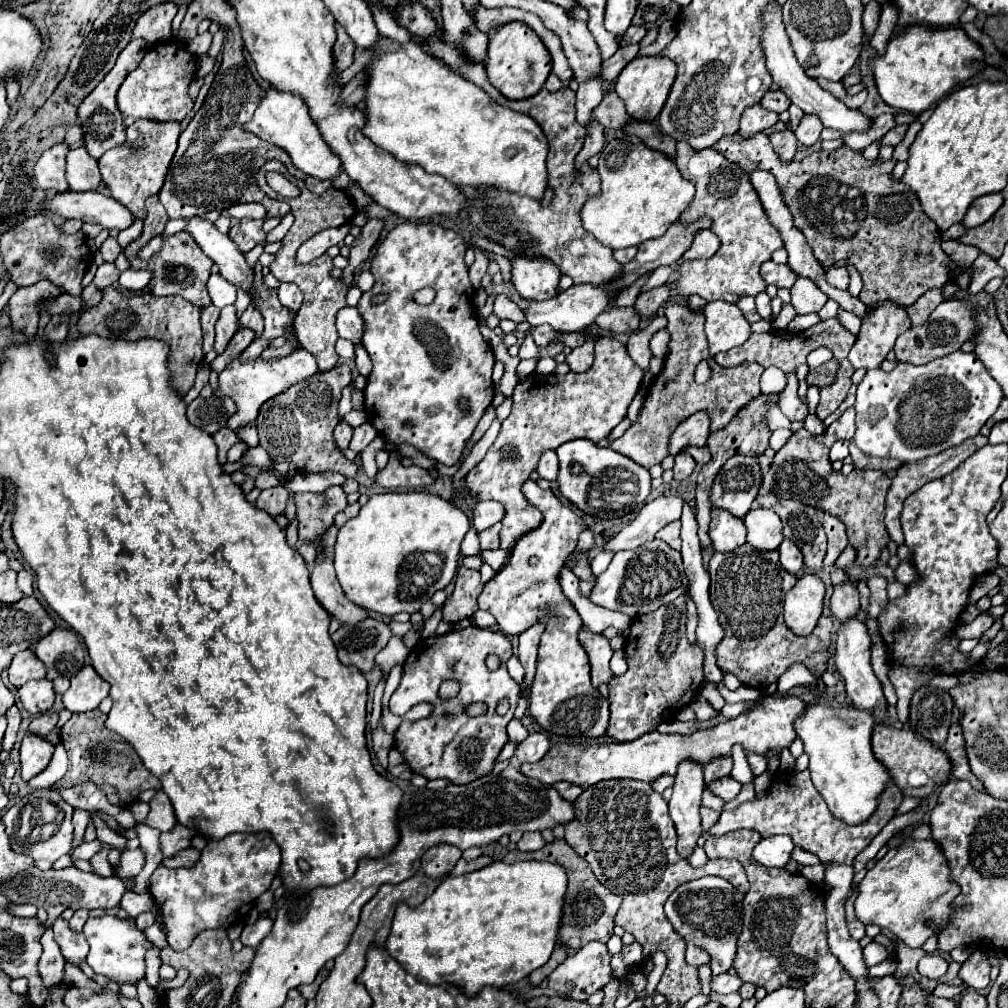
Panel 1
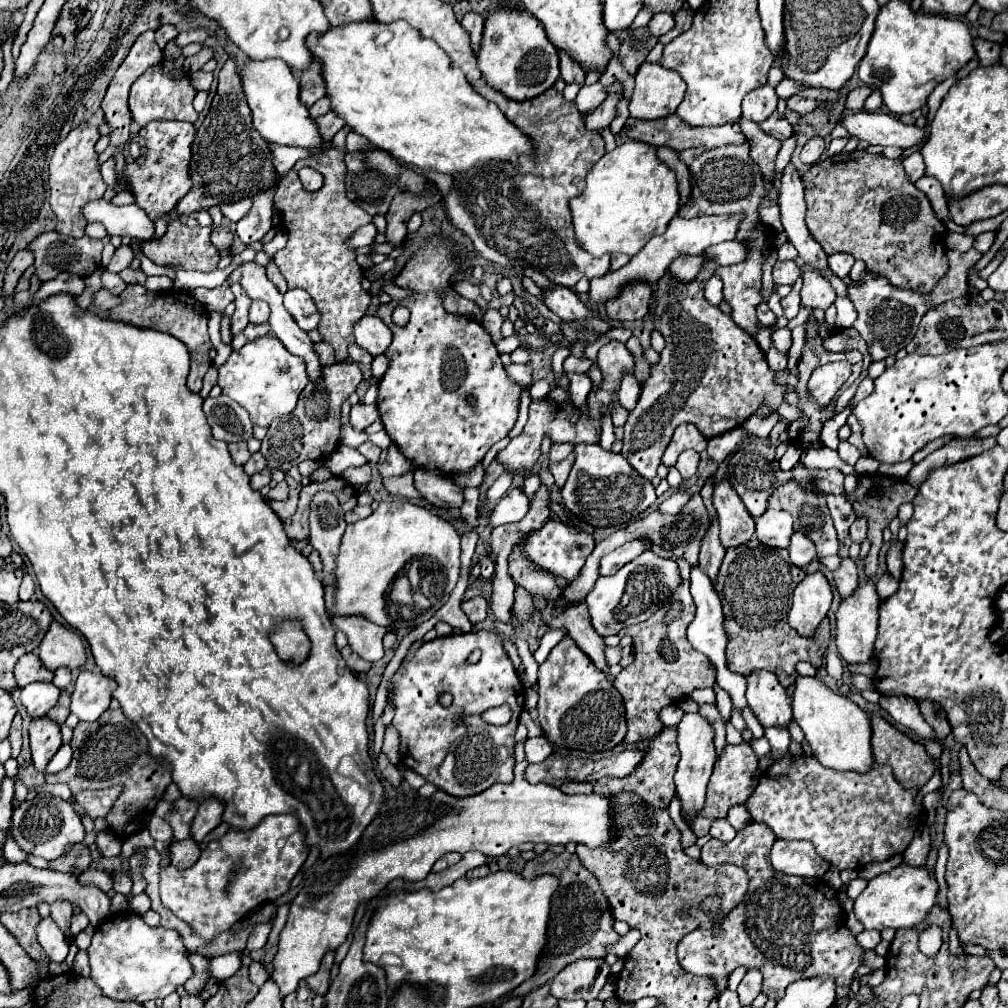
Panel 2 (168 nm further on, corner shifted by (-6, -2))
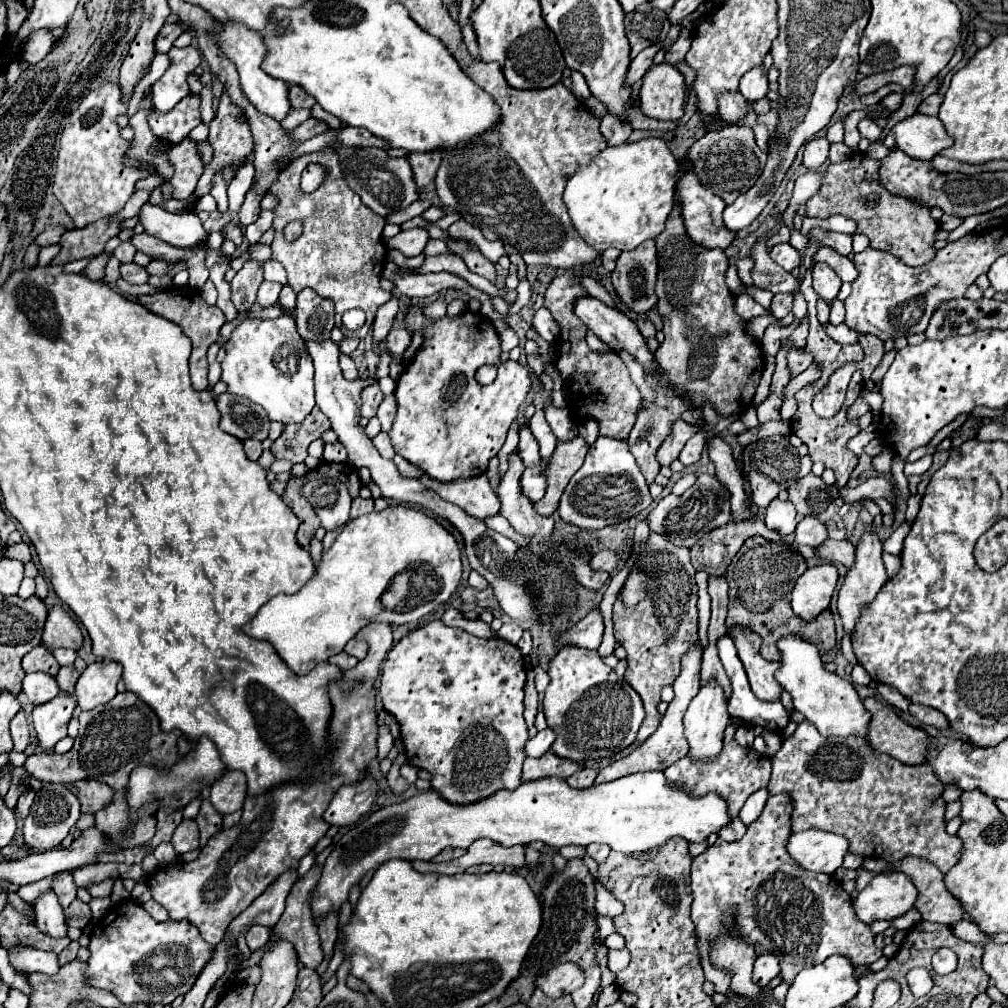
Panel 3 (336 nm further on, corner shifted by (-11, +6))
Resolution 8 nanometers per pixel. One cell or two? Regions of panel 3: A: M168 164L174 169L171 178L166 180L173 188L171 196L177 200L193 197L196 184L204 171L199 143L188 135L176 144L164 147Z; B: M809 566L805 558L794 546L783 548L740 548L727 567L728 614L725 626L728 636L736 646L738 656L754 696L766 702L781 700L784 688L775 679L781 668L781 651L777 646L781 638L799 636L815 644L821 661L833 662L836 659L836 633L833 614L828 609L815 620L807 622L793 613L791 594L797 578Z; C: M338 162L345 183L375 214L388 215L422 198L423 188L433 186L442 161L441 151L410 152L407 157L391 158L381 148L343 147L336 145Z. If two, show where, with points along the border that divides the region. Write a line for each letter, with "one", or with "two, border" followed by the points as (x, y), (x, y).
A: one
B: two, border (728, 631), (742, 626), (756, 633), (760, 638), (759, 653), (766, 659), (779, 661)
C: two, border (406, 157), (411, 168), (412, 180), (416, 189), (421, 194)

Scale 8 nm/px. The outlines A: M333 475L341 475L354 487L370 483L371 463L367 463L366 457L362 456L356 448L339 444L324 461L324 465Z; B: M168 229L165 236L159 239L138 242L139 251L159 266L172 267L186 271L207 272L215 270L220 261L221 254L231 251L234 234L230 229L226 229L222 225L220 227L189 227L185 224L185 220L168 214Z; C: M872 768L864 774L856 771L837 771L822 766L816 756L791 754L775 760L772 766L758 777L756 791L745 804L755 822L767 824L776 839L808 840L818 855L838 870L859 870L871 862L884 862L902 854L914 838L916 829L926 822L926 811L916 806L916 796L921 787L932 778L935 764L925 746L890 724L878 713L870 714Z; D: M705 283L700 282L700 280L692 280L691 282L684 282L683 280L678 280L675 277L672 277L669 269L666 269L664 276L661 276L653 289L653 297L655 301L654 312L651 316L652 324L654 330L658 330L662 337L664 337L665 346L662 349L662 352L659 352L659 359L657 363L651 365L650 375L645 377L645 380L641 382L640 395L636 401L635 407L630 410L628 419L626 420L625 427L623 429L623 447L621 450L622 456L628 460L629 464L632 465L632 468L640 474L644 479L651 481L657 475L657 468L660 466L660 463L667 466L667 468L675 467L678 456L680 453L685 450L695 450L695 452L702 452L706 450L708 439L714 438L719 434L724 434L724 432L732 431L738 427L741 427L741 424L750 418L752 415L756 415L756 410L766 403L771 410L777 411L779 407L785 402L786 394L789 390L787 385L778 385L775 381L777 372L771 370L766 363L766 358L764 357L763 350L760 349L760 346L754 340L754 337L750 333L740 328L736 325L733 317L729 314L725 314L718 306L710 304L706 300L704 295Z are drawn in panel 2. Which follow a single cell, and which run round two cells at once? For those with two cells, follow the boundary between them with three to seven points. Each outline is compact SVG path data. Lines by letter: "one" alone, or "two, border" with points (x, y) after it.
A: two, border (366, 462), (363, 466), (348, 467), (341, 474)
B: two, border (213, 227), (210, 232), (210, 241), (219, 253)
C: two, border (873, 761), (887, 764), (891, 768), (893, 775), (906, 787), (920, 787)
D: two, border (707, 439), (690, 422), (682, 423), (671, 435), (671, 440), (661, 456), (661, 462)

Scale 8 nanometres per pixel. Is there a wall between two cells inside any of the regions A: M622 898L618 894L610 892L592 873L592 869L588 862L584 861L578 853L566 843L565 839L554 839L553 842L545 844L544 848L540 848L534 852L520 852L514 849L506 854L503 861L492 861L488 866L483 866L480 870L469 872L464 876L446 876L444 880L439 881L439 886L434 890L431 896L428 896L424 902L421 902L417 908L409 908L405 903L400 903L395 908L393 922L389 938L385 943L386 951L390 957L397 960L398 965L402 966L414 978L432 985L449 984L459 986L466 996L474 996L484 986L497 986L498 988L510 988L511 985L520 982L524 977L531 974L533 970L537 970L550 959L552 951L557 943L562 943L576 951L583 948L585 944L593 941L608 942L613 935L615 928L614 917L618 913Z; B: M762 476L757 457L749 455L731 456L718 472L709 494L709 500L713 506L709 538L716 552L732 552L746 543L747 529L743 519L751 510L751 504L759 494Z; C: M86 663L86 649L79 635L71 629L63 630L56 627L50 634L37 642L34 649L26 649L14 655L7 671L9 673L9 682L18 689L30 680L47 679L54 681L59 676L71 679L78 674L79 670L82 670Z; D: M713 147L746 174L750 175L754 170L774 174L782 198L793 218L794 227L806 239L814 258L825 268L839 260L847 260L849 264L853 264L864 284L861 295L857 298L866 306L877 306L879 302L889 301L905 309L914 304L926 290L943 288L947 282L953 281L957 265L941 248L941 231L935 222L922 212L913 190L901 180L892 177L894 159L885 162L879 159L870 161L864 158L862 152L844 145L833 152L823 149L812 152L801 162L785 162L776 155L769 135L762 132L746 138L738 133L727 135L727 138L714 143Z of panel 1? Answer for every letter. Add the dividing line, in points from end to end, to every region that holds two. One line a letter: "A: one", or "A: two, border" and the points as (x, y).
A: two, border (503, 861), (545, 860), (558, 863), (565, 870), (567, 885), (557, 942)
B: two, border (713, 508), (723, 508), (742, 519)
C: two, border (33, 649), (33, 652), (46, 669), (46, 678)
D: one

